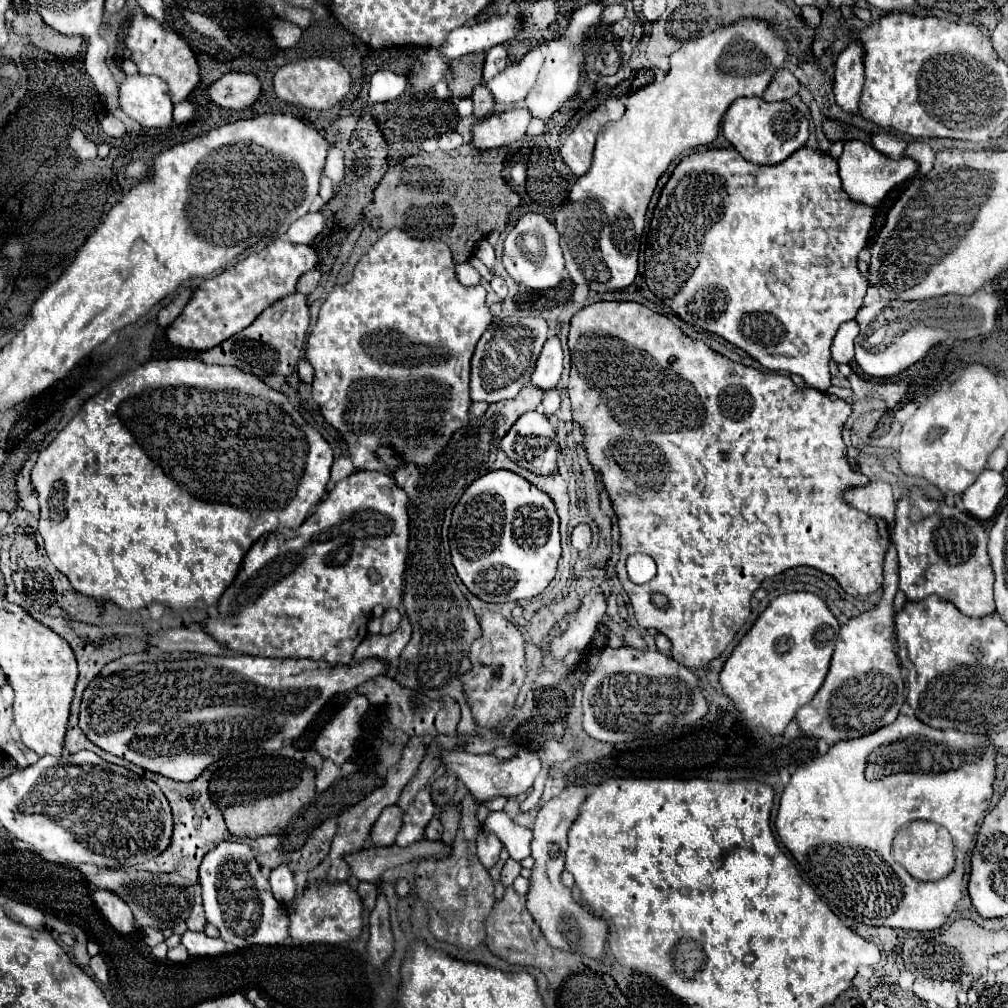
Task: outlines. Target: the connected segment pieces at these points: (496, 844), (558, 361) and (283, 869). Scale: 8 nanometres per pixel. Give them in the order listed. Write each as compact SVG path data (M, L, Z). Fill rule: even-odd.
M485 830L479 832L479 836L477 836L477 856L479 856L479 860L485 868L491 868L499 860L501 850L503 850L503 844L493 832L485 832Z
M557 336L547 338L539 358L537 358L537 366L535 366L535 374L531 376L531 384L549 390L553 386L557 386L559 378L563 372L563 350L561 350L561 342Z
M279 866L275 870L271 870L269 874L269 886L271 892L275 896L275 900L283 906L291 906L293 904L293 896L295 896L295 880L293 874L287 866Z

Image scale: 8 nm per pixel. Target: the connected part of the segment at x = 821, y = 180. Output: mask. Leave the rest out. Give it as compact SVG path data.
M733 146L729 148L711 148L707 152L693 152L685 156L673 174L669 176L667 184L661 190L659 202L653 210L651 226L647 232L647 250L645 250L645 282L649 290L667 304L681 320L685 322L697 322L703 320L703 330L719 334L733 346L745 350L749 356L753 356L757 362L761 362L765 368L775 372L789 372L803 376L805 384L827 392L831 388L831 374L829 374L829 346L837 332L837 328L855 318L859 308L863 306L867 280L861 276L857 268L857 254L867 246L869 242L869 230L873 226L873 214L875 208L867 206L863 202L855 202L847 196L847 192L841 186L839 170L837 170L837 158L831 158L831 154L825 154L821 150L813 150L809 146L801 146L797 152L793 152L787 160L775 164L775 166L759 166L749 160L745 160Z

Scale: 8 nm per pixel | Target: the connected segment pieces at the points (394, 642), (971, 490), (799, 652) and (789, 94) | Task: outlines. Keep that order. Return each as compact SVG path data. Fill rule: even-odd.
M403 614L399 628L389 634L389 636L365 636L363 642L357 646L355 650L355 660L363 660L363 658L381 658L387 662L393 662L399 658L399 654L403 652L403 648L407 646L407 642L411 640L411 626L409 626L409 618L407 614Z
M983 470L975 484L971 484L965 492L963 492L963 506L965 510L979 520L987 520L995 514L999 502L1005 498L1007 494L1007 484L1003 480L1003 476L995 470Z
M789 592L777 596L741 638L721 670L723 692L743 712L751 732L761 726L771 736L781 734L795 712L811 702L829 670L839 622L817 594Z
M779 70L775 74L775 78L771 80L771 86L769 86L767 94L763 94L763 100L767 100L767 102L791 100L793 96L797 96L799 88L801 88L799 80L789 70Z

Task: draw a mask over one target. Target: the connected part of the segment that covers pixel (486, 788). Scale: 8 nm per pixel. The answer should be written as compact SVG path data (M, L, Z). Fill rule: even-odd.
M521 748L513 760L505 761L495 758L493 754L475 756L475 754L463 752L463 750L443 750L439 756L445 760L442 763L447 772L461 779L465 787L480 802L496 796L511 797L527 793L533 788L533 782L535 782L537 774L541 772L541 760L539 760L537 752L526 748Z

